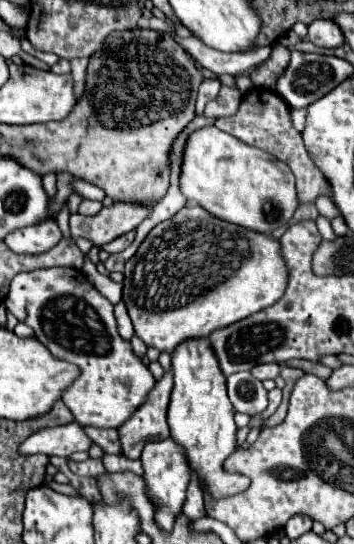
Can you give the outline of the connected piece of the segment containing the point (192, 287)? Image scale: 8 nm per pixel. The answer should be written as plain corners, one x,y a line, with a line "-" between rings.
187,205
171,219
153,227
133,259
125,263
123,273
123,301
137,337
155,349
169,353
173,353
175,345
183,339
209,337
211,331
227,327
237,319
245,319
255,311
273,305
281,299
289,285
279,239
217,219
199,205

